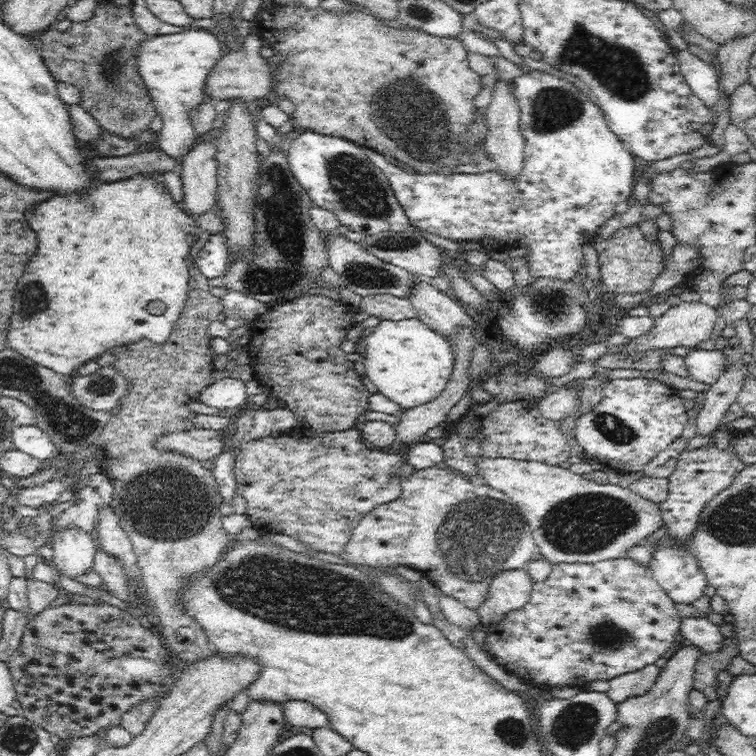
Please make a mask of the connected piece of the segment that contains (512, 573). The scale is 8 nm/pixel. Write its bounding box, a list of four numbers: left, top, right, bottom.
[477,568,534,626]

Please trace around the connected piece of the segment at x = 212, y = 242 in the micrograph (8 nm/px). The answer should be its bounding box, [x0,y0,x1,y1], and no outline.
[193,232,230,279]

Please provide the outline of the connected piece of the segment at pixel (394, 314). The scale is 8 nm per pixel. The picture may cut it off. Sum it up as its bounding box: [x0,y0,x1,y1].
[360,294,414,320]

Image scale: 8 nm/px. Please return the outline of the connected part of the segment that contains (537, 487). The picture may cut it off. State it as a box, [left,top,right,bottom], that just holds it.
[477,458,663,564]

